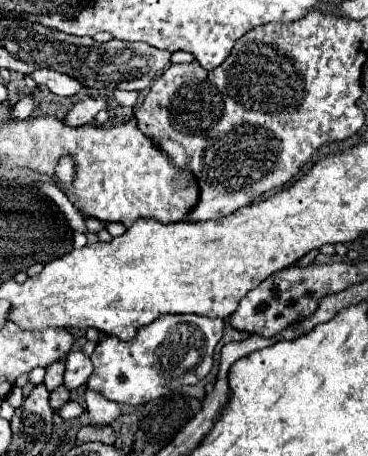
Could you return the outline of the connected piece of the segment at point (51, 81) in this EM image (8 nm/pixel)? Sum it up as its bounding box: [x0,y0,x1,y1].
[31,69,83,97]

